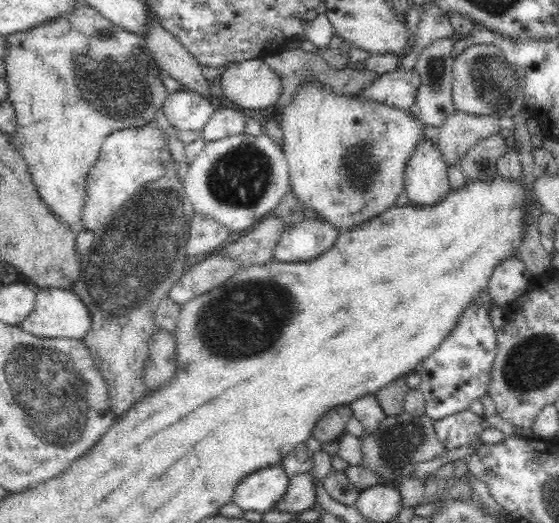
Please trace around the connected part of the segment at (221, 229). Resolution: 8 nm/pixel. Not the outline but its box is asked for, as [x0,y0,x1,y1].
[186,211,232,258]

